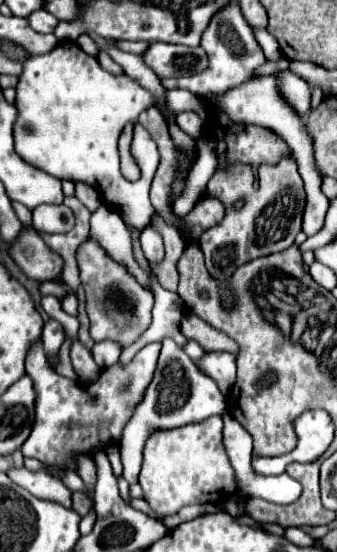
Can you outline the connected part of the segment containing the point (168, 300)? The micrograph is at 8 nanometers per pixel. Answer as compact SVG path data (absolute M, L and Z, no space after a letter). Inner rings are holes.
M151 275L151 281L153 281L153 293L155 293L153 323L141 335L141 339L137 339L137 343L133 343L131 347L127 347L122 351L119 362L123 365L129 363L145 343L161 341L163 337L169 337L169 335L173 335L173 339L177 339L179 345L183 345L183 347L187 345L187 339L181 335L179 327L175 327L175 323L179 323L181 321L181 315L183 315L181 299L177 297L177 293L171 293L171 291L163 289L157 283L155 275Z

